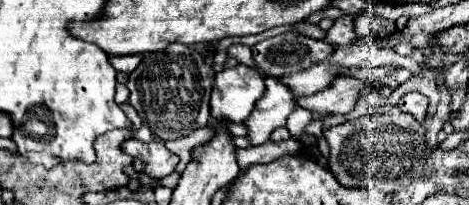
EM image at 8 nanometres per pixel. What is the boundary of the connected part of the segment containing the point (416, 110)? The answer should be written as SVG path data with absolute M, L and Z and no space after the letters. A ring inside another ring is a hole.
M411 92L411 94L405 94L405 96L399 100L397 106L399 106L403 112L409 112L411 116L415 116L415 120L423 122L425 112L427 112L427 104L429 104L427 96L423 96L423 94L419 94L419 92Z

